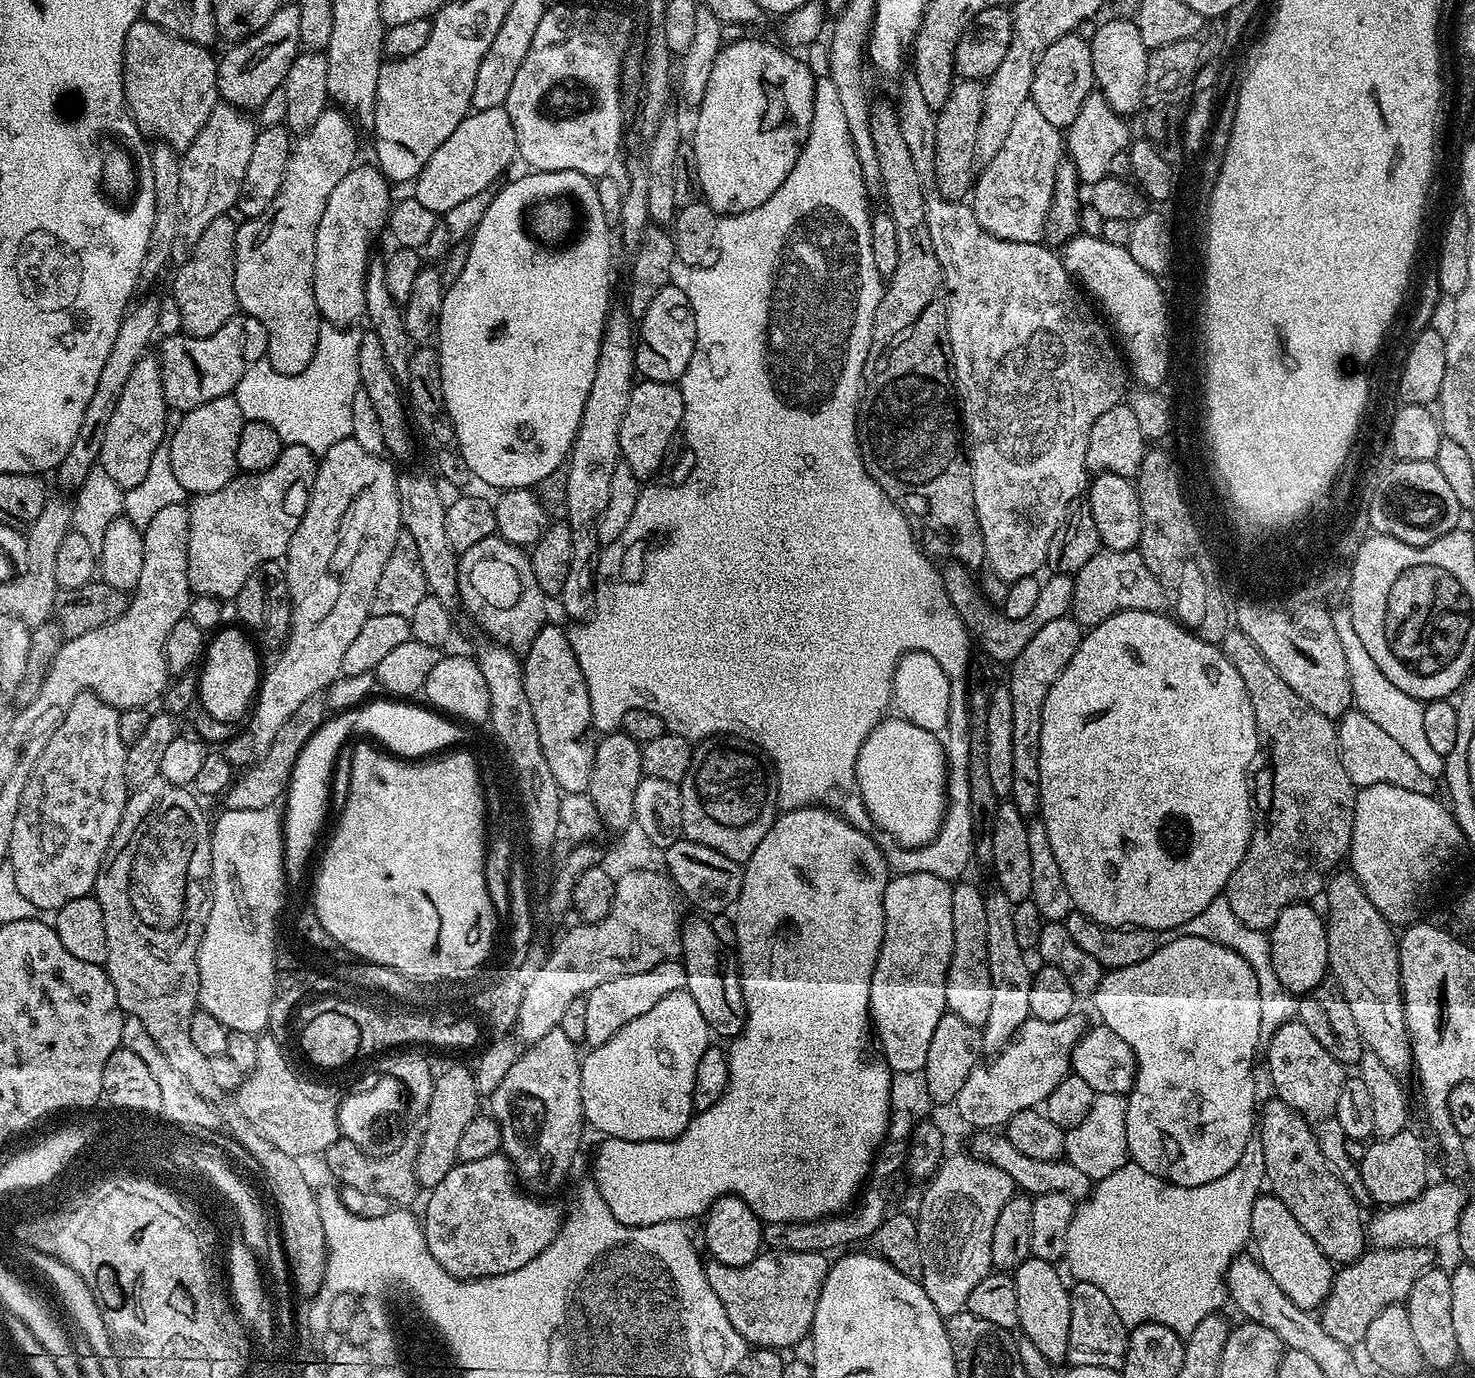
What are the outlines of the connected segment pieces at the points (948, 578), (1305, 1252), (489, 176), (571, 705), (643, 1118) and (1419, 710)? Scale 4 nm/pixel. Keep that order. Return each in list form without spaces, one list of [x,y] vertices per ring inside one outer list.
[[[950,562],[941,571],[943,586],[950,598],[951,604],[967,626],[969,633],[974,637],[975,643],[992,662],[1011,665],[1013,660],[1026,650],[1026,642],[1034,638],[1034,634],[1027,632],[1027,628],[1037,628],[1042,630],[1042,626],[1047,626],[1049,622],[1054,622],[1054,618],[1062,618],[1069,615],[1072,610],[1072,595],[1074,594],[1074,579],[1071,575],[1049,575],[1050,578],[1040,585],[1038,602],[1034,602],[1034,610],[1030,610],[1022,619],[1010,619],[999,611],[989,610],[983,598],[978,595],[978,590],[971,578],[971,571],[959,562]]]
[[[1261,1194],[1256,1197],[1254,1210],[1250,1214],[1252,1223],[1251,1243],[1256,1244],[1255,1255],[1260,1261],[1260,1265],[1274,1278],[1274,1283],[1294,1302],[1294,1306],[1316,1310],[1324,1303],[1328,1297],[1328,1291],[1332,1288],[1332,1277],[1334,1275],[1334,1265],[1328,1260],[1322,1250],[1298,1226],[1298,1218],[1286,1210],[1286,1206],[1276,1196],[1271,1194]]]
[[[503,106],[490,110],[469,111],[468,115],[458,122],[454,134],[430,154],[430,162],[421,170],[414,181],[414,198],[426,206],[426,210],[443,214],[454,210],[466,198],[489,191],[492,183],[517,159],[516,135],[510,122],[510,114]]]
[[[545,623],[544,628],[538,630],[534,642],[530,642],[523,657],[526,699],[530,701],[530,710],[534,710],[534,726],[538,726],[538,742],[542,745],[546,766],[550,766],[550,774],[554,774],[554,782],[558,782],[561,793],[578,794],[587,792],[590,786],[590,770],[594,766],[598,740],[592,727],[590,694],[586,678],[582,678],[582,670],[578,666],[578,658],[574,658],[574,650],[570,646],[567,631],[552,623]]]
[[[687,990],[666,994],[662,1002],[656,1003],[646,1014],[626,1022],[610,1042],[591,1049],[580,1061],[582,1078],[582,1110],[584,1119],[592,1124],[604,1138],[622,1138],[634,1142],[651,1140],[672,1140],[686,1130],[692,1120],[692,1091],[694,1074],[698,1071],[698,1062],[710,1046],[710,1029],[702,1010],[698,1010],[694,998]]]
[[[1347,606],[1333,607],[1331,613],[1334,626],[1338,628],[1338,632],[1342,636],[1343,654],[1346,656],[1348,672],[1351,674],[1352,697],[1357,711],[1366,714],[1372,722],[1377,723],[1386,734],[1389,734],[1394,742],[1398,742],[1414,758],[1414,762],[1423,767],[1426,774],[1430,774],[1434,778],[1441,777],[1444,772],[1445,757],[1435,753],[1435,749],[1431,748],[1431,743],[1427,739],[1426,729],[1423,725],[1424,704],[1399,690],[1398,686],[1394,686],[1382,674],[1378,666],[1374,662],[1370,662],[1369,655],[1362,654],[1360,648],[1351,648],[1352,646],[1362,646],[1362,642],[1354,634],[1354,618],[1351,608]]]

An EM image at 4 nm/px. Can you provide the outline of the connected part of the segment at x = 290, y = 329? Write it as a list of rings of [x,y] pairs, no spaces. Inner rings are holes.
[[[329,107],[318,122],[293,143],[286,174],[274,202],[270,202],[262,214],[245,219],[236,229],[236,303],[260,320],[270,335],[284,336],[284,352],[290,359],[300,360],[300,368],[310,366],[314,358],[322,323],[314,302],[318,222],[322,222],[322,210],[326,210],[334,186],[338,186],[357,163],[355,131],[347,111]]]

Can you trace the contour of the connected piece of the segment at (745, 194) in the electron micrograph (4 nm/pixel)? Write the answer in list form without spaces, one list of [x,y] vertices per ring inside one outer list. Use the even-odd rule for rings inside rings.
[[[734,40],[725,43],[720,49],[718,58],[714,62],[714,70],[710,70],[710,82],[706,82],[706,94],[698,106],[700,112],[696,116],[696,133],[690,136],[690,143],[694,146],[694,154],[698,158],[698,182],[700,183],[700,195],[703,203],[711,206],[716,211],[717,217],[723,218],[734,214],[746,214],[746,210],[754,210],[754,206],[762,206],[782,182],[786,182],[786,174],[794,170],[794,162],[798,162],[798,154],[804,148],[806,138],[812,129],[812,119],[814,118],[814,98],[816,97],[817,77],[812,76],[812,72],[796,56],[791,56],[791,51],[779,48],[776,44],[771,44],[768,40]]]

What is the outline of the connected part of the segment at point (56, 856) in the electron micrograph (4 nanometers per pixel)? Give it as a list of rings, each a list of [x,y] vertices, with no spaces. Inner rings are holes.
[[[83,692],[70,702],[70,710],[62,718],[62,722],[54,730],[50,742],[46,742],[46,750],[38,758],[34,770],[28,775],[26,790],[22,790],[22,798],[18,802],[18,814],[14,814],[14,830],[10,830],[10,842],[8,843],[8,865],[14,870],[14,879],[18,890],[29,902],[34,902],[34,906],[41,913],[48,912],[54,914],[66,902],[74,902],[74,898],[82,898],[89,895],[95,889],[96,875],[100,869],[100,864],[104,860],[104,855],[108,853],[110,842],[118,830],[118,822],[122,822],[124,807],[130,795],[130,785],[126,778],[126,758],[128,749],[124,746],[119,733],[120,712],[113,704],[108,704],[97,692]]]

